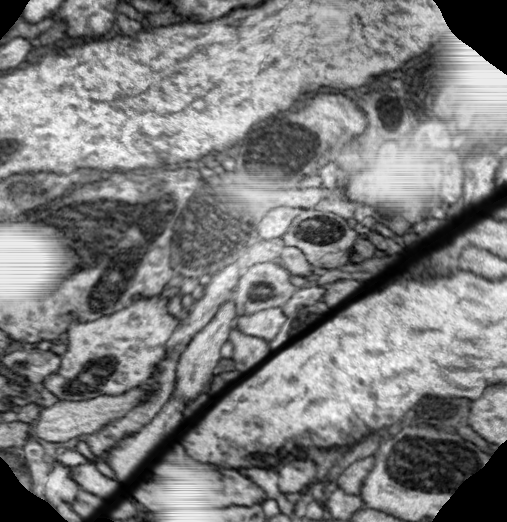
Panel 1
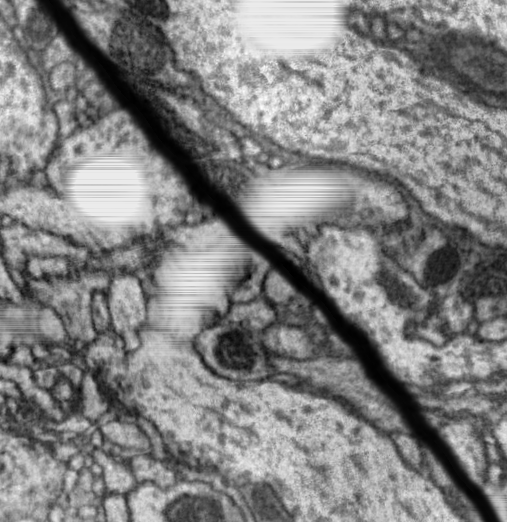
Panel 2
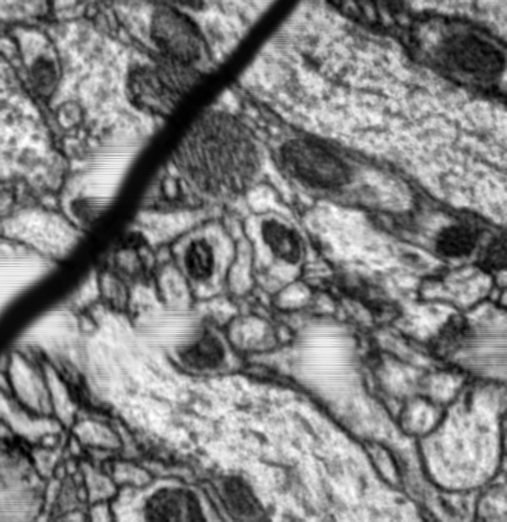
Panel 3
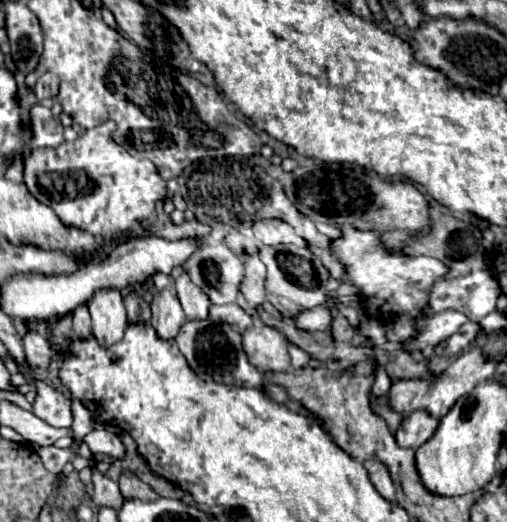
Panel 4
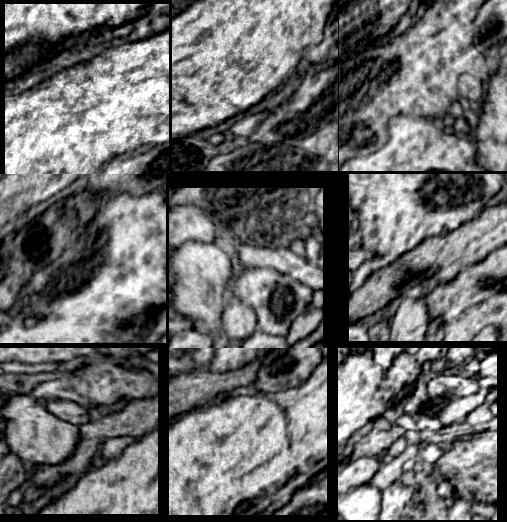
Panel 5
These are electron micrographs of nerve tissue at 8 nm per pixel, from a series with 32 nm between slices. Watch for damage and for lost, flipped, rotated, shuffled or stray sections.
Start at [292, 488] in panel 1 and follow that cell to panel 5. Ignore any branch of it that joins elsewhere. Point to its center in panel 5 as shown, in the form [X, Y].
[373, 443]

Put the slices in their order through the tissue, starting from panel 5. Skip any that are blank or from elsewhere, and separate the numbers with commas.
5, 2, 3, 4, 1

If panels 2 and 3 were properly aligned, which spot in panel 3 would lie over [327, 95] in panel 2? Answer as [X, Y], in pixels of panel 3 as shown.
[326, 79]

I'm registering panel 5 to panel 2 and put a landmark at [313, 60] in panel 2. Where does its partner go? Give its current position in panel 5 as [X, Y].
[206, 48]

